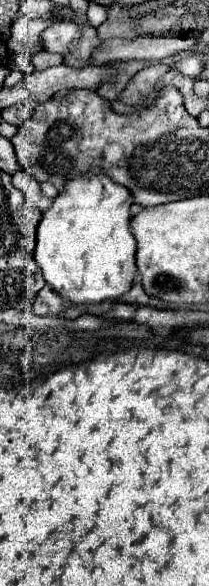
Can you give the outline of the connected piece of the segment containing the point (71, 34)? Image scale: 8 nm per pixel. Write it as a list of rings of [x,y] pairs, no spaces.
[[[55,21],[49,29],[43,31],[43,49],[49,53],[65,55],[81,37],[81,27],[73,21]]]

